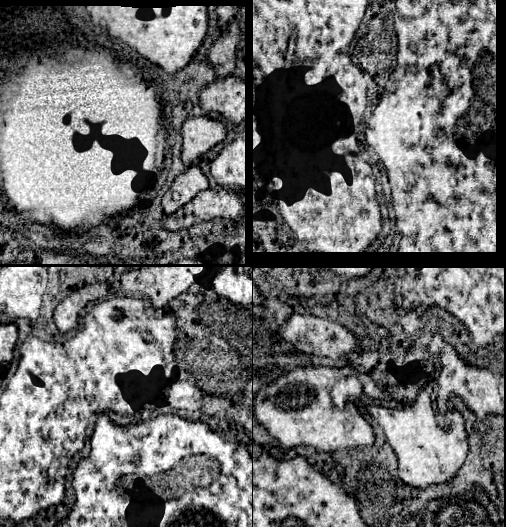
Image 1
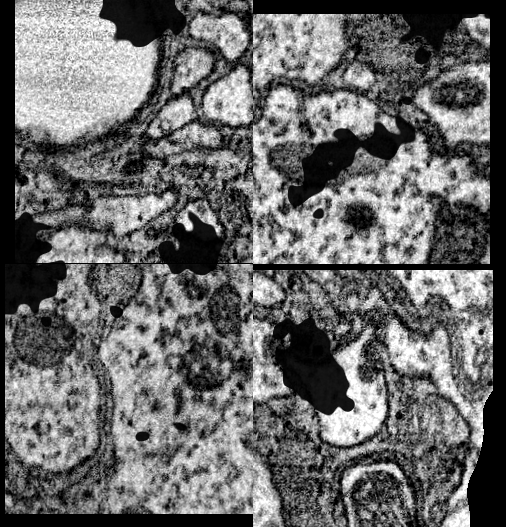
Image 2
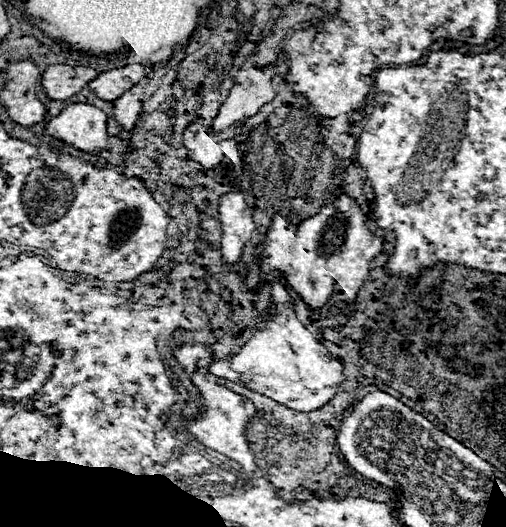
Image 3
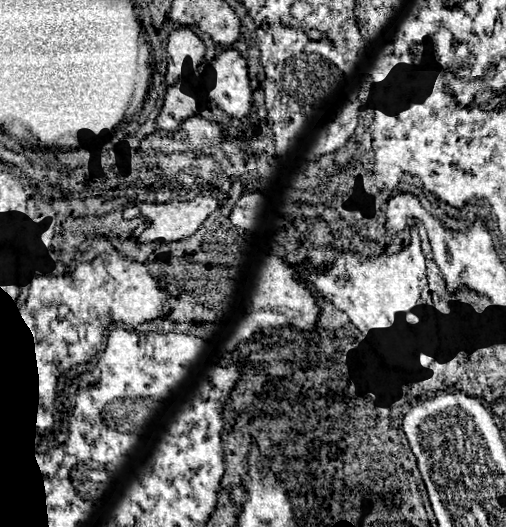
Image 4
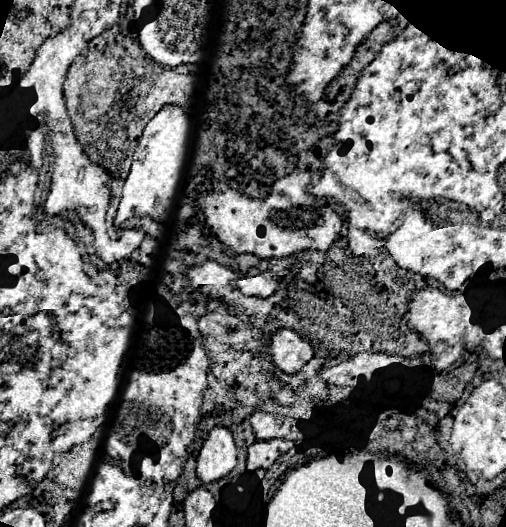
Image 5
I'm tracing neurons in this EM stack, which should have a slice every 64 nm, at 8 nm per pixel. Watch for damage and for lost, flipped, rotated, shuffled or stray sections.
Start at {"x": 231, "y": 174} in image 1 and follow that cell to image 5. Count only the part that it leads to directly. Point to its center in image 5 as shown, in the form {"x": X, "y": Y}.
{"x": 218, "y": 456}

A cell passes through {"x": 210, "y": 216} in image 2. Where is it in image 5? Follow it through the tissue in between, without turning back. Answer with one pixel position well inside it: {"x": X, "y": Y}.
{"x": 291, "y": 350}

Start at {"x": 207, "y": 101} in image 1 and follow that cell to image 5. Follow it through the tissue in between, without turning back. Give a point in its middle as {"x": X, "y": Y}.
{"x": 205, "y": 523}

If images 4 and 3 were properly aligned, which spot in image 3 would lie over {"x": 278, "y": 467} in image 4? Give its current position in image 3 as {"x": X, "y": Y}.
{"x": 479, "y": 310}

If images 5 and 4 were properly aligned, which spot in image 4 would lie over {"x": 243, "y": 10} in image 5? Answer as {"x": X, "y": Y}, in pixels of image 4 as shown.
{"x": 350, "y": 489}

